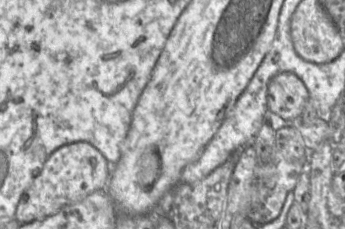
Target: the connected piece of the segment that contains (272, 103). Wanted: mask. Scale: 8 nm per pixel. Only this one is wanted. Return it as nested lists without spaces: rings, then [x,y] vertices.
[[[282,72],[273,77],[268,84],[268,113],[287,123],[298,121],[309,100],[308,90],[293,73]]]

